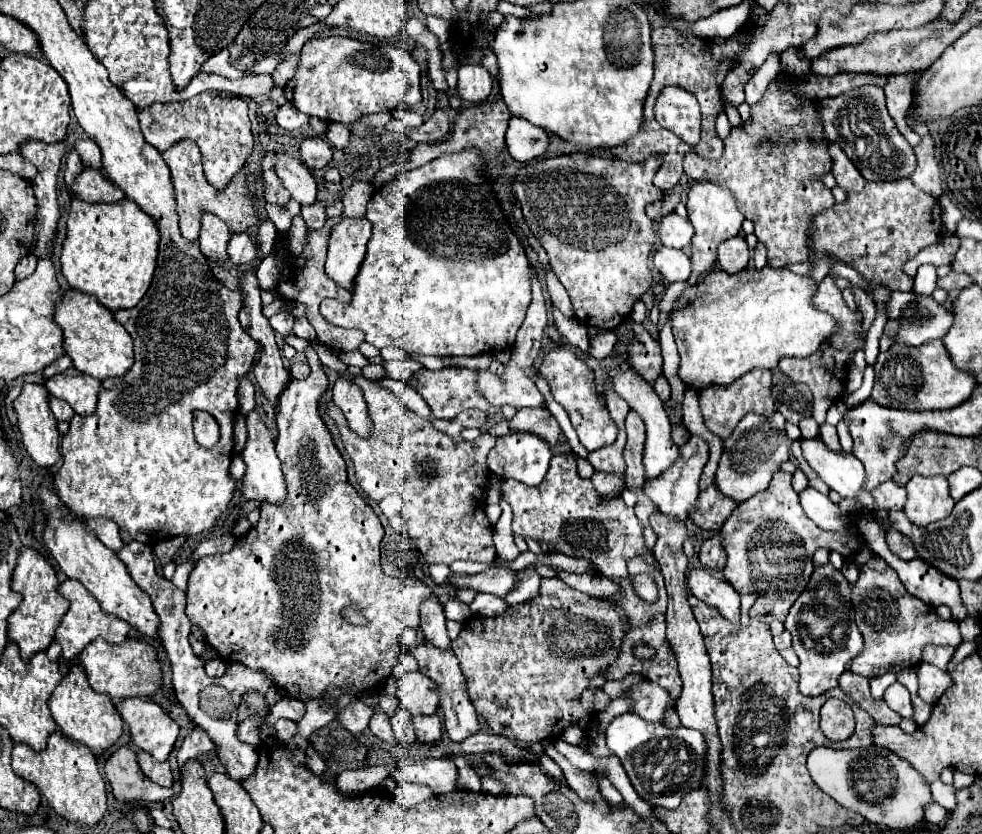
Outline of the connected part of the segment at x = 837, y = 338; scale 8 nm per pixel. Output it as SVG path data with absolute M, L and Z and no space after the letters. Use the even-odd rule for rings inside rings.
M827 276L819 288L817 288L817 294L813 296L813 306L815 310L821 310L821 312L827 312L831 314L839 328L837 332L833 332L825 344L809 358L805 360L799 360L799 358L791 358L787 360L787 364L783 362L783 372L793 380L793 382L805 382L811 392L813 392L813 418L817 420L817 424L823 424L825 422L825 414L827 410L831 408L831 404L835 400L839 400L843 394L845 394L845 384L847 384L847 364L849 364L849 358L857 352L857 350L863 350L865 346L865 336L863 336L863 314L859 310L851 310L843 296L841 296L841 290L833 284L833 280Z

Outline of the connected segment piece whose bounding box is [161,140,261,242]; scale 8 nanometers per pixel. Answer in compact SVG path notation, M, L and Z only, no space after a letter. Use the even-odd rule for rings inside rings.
M181 140L173 144L169 150L165 150L161 156L171 170L171 182L173 182L175 200L177 200L179 230L181 230L181 236L185 236L185 240L191 240L191 242L197 240L203 212L211 212L219 216L231 228L231 232L245 232L245 230L257 228L261 220L261 206L259 206L259 200L247 192L243 172L239 172L223 192L219 192L205 180L203 166L201 166L201 152L193 142Z

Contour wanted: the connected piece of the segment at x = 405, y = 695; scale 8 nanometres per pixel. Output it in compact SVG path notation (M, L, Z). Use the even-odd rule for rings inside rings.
M411 672L399 678L397 698L399 704L411 712L411 716L435 714L441 702L437 684L421 672Z

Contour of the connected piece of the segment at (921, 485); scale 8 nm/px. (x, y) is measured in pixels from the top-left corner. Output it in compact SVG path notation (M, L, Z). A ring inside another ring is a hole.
M913 476L907 486L905 514L915 526L927 526L951 514L955 502L949 496L947 478L943 476Z

